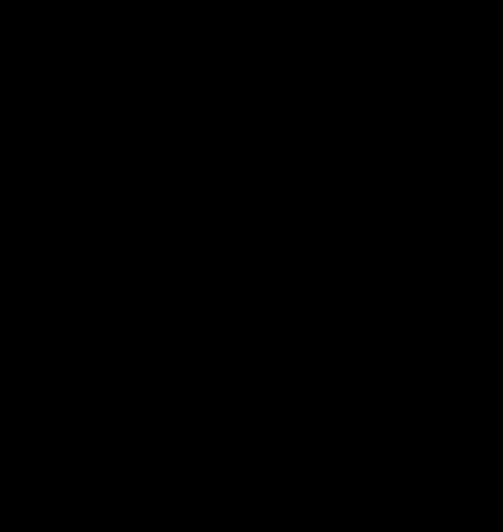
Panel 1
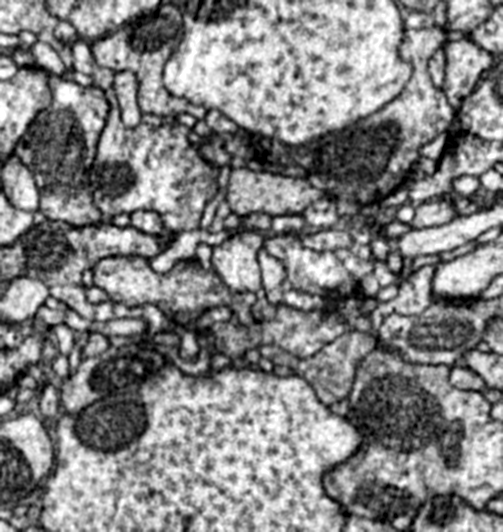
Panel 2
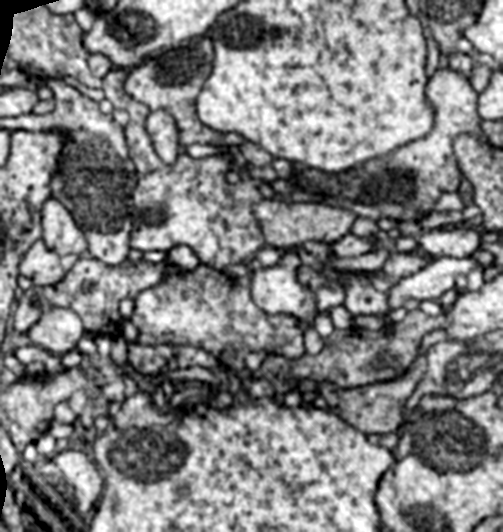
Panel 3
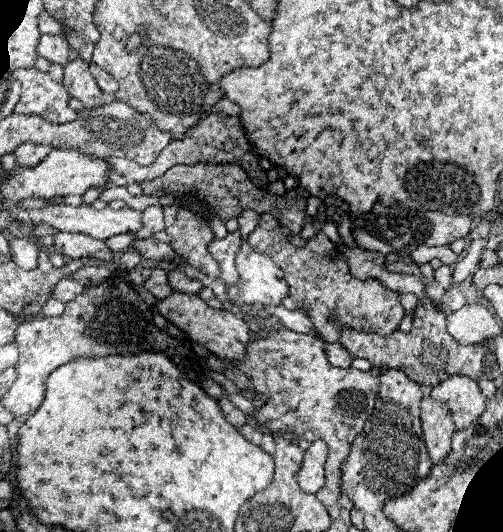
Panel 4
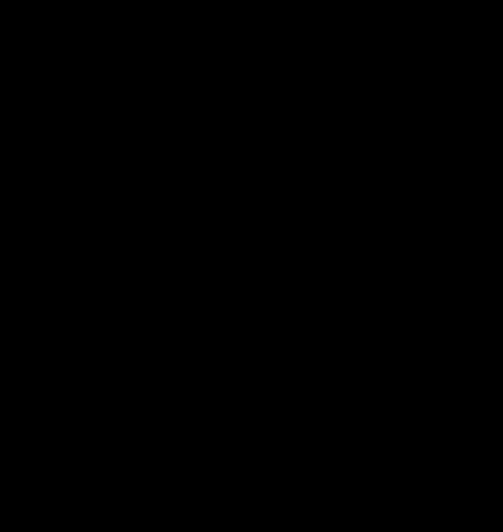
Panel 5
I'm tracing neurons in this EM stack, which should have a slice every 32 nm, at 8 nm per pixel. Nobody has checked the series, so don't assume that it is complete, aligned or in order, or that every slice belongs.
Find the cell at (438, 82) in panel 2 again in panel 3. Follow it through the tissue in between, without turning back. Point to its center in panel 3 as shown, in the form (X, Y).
(480, 77)

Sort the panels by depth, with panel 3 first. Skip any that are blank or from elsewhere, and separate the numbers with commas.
3, 4, 2

